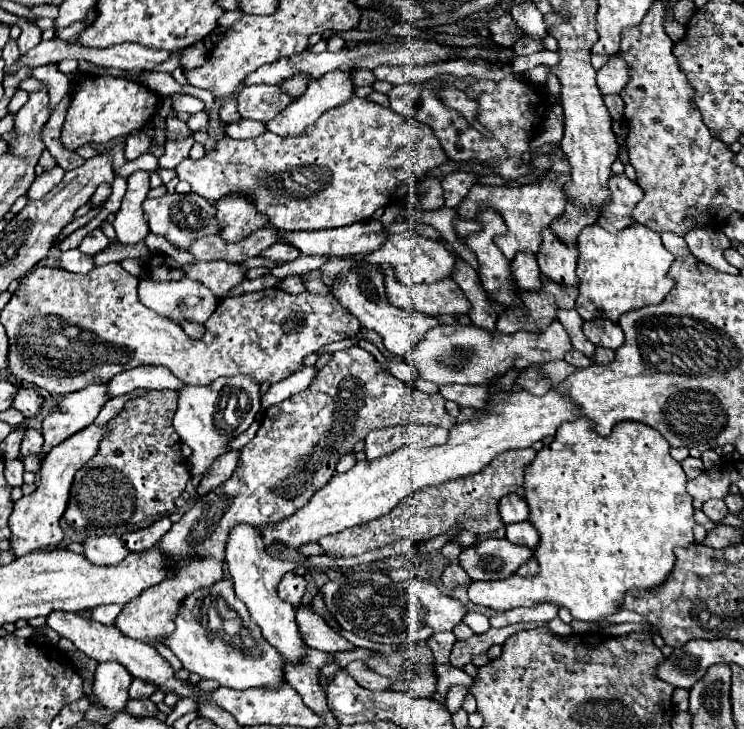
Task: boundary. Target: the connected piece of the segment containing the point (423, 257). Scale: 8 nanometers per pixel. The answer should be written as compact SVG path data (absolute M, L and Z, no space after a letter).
M402 233L402 235L390 235L388 241L384 243L384 247L380 251L374 251L370 255L364 257L366 263L386 263L388 259L386 257L392 257L392 267L396 271L396 277L402 281L402 283L434 283L434 281L440 281L444 277L450 275L452 271L452 265L454 265L454 257L452 253L438 241L434 239L424 239L420 235L414 235L414 233Z

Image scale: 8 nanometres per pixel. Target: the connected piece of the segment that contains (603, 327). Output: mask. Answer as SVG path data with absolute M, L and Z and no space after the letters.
M592 319L584 323L584 335L596 345L596 347L608 347L618 349L624 343L622 329L612 323L610 319Z

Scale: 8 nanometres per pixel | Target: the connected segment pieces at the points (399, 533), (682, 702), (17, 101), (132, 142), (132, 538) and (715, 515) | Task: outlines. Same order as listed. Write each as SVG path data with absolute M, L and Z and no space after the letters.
M534 449L506 451L504 455L500 455L500 459L494 459L484 471L480 471L480 475L470 475L468 479L452 479L448 483L442 483L440 487L428 487L424 491L418 491L416 495L408 495L408 499L404 499L404 503L400 503L396 511L392 509L392 513L372 523L356 525L336 535L322 537L320 547L332 557L364 555L402 539L412 539L414 543L430 541L432 537L446 533L450 527L454 527L454 523L462 523L464 529L474 531L476 535L492 533L503 525L498 512L500 497L514 493L514 489L522 485L524 469L532 463L534 457Z
M675 688L672 695L672 701L678 710L687 711L689 707L689 690Z
M17 90L8 105L9 113L16 114L18 110L27 102L28 97L28 92Z
M140 131L140 135L130 135L126 139L126 159L132 161L132 159L140 157L142 153L146 153L150 143L152 143L152 139L144 131Z
M168 517L158 519L154 525L140 529L140 531L132 531L132 533L124 533L122 535L122 543L124 547L128 547L128 551L132 553L140 553L146 551L150 547L154 547L154 543L172 527L172 521Z
M710 499L708 503L704 503L702 511L704 511L714 523L722 523L722 521L726 519L726 515L728 515L728 507L726 507L726 503L720 501L720 499Z

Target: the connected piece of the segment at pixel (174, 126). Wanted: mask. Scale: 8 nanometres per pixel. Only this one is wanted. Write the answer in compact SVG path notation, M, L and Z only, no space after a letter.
M171 110L170 115L166 118L167 131L166 131L166 141L168 140L180 140L186 135L190 135L192 131L188 129L188 125L184 121L178 119L178 113Z

